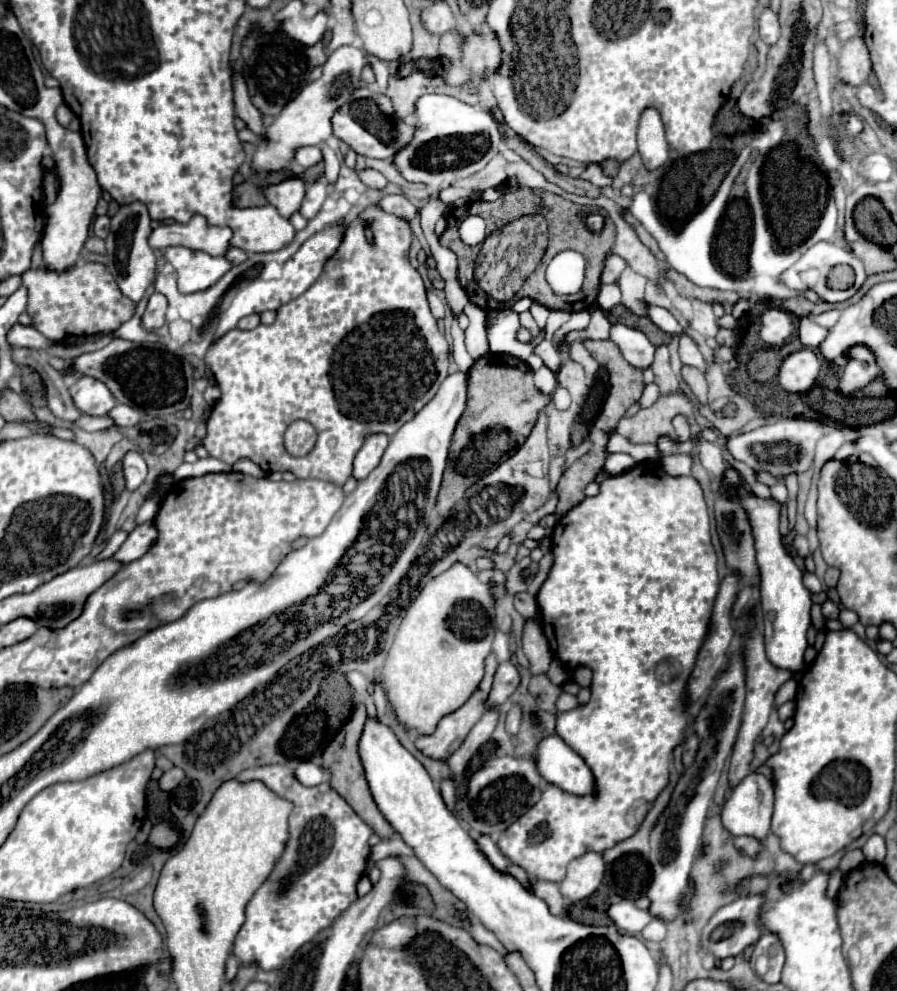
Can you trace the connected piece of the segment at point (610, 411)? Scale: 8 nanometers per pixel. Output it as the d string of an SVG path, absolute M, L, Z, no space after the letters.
M586 339L586 341L582 341L582 343L584 343L584 347L590 351L590 355L592 355L600 365L604 365L606 371L608 371L608 379L610 379L608 397L606 397L606 401L604 401L604 407L602 407L600 417L598 417L596 423L594 423L594 427L596 427L598 431L608 433L608 431L612 431L612 427L616 427L616 421L618 421L634 403L638 403L638 399L640 399L640 395L642 395L642 391L644 391L642 371L636 369L636 367L632 367L632 365L622 357L622 353L620 353L620 349L616 347L616 343L612 343L612 341L592 341L592 339Z

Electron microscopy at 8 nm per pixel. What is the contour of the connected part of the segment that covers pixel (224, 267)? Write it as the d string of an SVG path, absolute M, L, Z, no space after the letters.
M168 247L164 257L176 269L178 289L182 293L208 289L232 267L224 257L214 257L204 251L190 251L186 247Z

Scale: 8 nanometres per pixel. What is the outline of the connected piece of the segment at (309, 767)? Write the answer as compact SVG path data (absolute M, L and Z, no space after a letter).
M310 759L310 761L300 761L298 767L296 767L296 777L300 783L312 787L312 785L318 785L318 783L324 783L328 779L326 771L320 767L320 761L318 759Z

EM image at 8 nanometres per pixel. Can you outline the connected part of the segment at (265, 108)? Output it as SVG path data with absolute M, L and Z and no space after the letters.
M254 23L252 31L242 39L240 59L244 61L240 75L248 85L252 105L260 109L264 115L278 115L284 109L284 105L300 93L310 71L326 61L326 55L322 43L306 47L286 37L282 31L262 33L262 27Z

